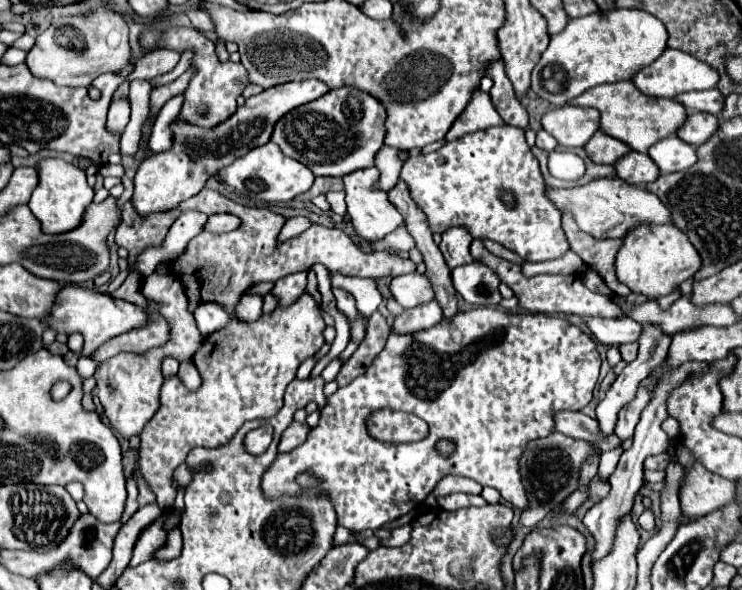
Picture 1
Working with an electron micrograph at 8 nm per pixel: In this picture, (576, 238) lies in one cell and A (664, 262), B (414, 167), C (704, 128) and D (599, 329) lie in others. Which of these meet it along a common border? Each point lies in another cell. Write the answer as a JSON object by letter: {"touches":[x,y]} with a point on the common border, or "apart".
{"A":{"touches":[615,269]},"B":{"touches":[564,231]},"C":"apart","D":"apart"}

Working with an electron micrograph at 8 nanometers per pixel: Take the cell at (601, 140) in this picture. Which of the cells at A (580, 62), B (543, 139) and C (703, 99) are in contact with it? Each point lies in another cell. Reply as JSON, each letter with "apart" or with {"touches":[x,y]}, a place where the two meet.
{"A":"apart","B":"apart","C":"apart"}

